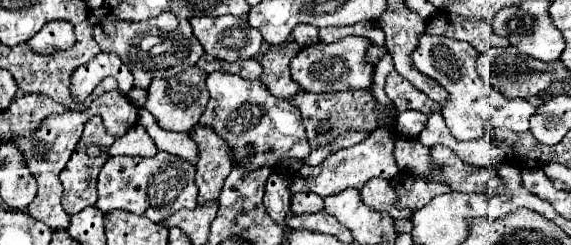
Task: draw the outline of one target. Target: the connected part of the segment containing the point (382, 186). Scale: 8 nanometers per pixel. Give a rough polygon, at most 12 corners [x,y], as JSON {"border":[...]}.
{"border":[[370,179],[362,199],[394,219],[408,219],[410,209],[394,205],[396,189],[390,181]]}

